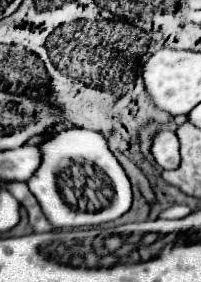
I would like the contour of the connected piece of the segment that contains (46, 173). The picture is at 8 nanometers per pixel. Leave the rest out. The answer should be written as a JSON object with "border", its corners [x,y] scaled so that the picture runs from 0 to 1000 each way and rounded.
{"border":[[[323,454],[274,475],[224,468],[224,482],[234,489],[194,511],[204,582],[164,610],[164,631],[134,638],[134,660],[144,660],[154,688],[184,702],[224,773],[284,816],[522,794],[522,787],[592,773],[602,759],[622,759],[652,738],[652,709],[662,709],[652,645],[642,645],[622,603],[602,596],[602,582],[582,574],[582,560],[562,553],[562,539],[542,532],[532,496],[493,468],[433,461],[433,454]]]}

